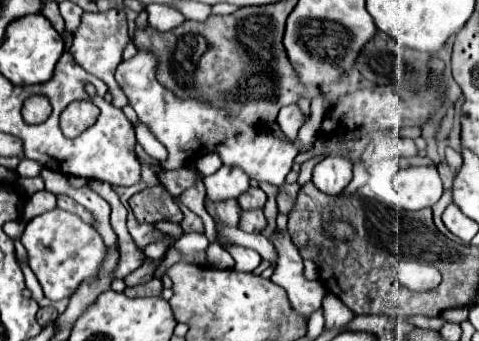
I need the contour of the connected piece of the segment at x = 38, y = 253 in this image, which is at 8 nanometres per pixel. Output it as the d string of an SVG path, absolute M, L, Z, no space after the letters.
M53 208L29 220L21 242L27 250L29 266L35 272L49 300L61 300L65 296L71 296L83 280L95 278L101 272L107 256L107 246L103 244L99 232L93 226L85 224L77 214L59 208Z

